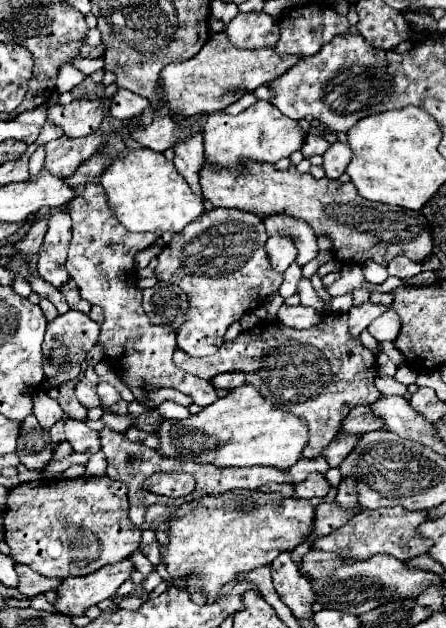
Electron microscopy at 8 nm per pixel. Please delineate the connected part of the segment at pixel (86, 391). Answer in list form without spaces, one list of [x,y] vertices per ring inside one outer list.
[[[88,366],[86,372],[84,372],[84,378],[76,384],[76,398],[80,400],[80,404],[84,408],[102,406],[102,402],[96,394],[96,384],[98,384],[98,376],[94,372],[94,366]]]

